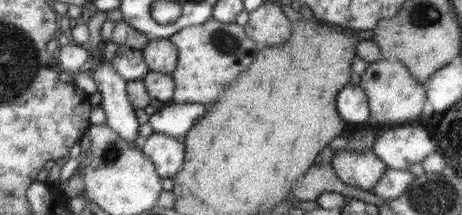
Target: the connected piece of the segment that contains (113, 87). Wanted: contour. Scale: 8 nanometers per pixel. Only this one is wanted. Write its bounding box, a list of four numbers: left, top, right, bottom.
[91,60,139,141]

